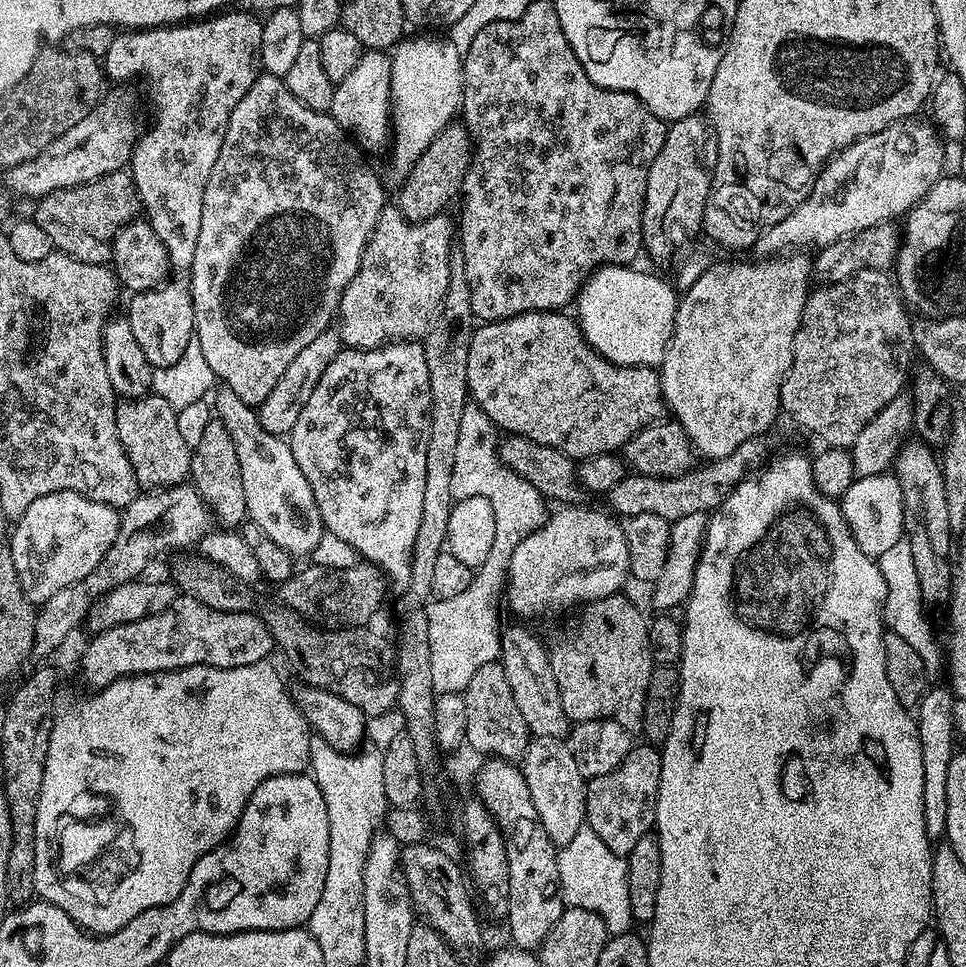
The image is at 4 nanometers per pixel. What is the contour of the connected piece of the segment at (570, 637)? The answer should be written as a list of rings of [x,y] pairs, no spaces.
[[[617,594],[602,597],[583,605],[584,613],[576,620],[572,632],[560,636],[548,652],[548,661],[554,670],[554,682],[558,682],[558,694],[562,698],[562,710],[569,721],[613,720],[629,734],[640,734],[644,730],[644,703],[646,686],[650,686],[650,674],[654,661],[650,654],[648,637],[649,621],[624,597]]]

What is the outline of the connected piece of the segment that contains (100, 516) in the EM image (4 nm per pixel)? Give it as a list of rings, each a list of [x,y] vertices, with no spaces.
[[[55,492],[30,502],[22,518],[15,521],[10,532],[12,541],[6,548],[7,555],[14,562],[14,570],[18,570],[18,582],[29,602],[34,606],[45,604],[52,595],[58,594],[58,590],[62,590],[62,586],[70,586],[86,578],[86,574],[90,574],[90,570],[94,570],[98,562],[102,562],[119,529],[120,512],[117,509],[102,502],[94,502],[77,492]]]

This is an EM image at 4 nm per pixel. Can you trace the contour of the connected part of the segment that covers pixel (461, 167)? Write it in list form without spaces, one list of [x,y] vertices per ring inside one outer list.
[[[453,122],[447,124],[443,130],[434,138],[434,142],[430,142],[430,146],[426,146],[423,158],[418,162],[414,162],[414,166],[408,172],[408,177],[399,185],[400,197],[394,200],[395,207],[400,209],[400,212],[411,224],[417,224],[423,220],[429,220],[435,216],[441,215],[445,211],[444,207],[451,202],[452,199],[457,199],[460,192],[460,183],[464,181],[464,175],[468,169],[469,162],[472,161],[472,149],[474,145],[471,136],[468,134],[468,129],[463,123]]]

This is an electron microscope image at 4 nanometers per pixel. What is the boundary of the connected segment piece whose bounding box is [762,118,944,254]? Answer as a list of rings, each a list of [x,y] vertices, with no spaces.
[[[920,118],[897,120],[878,134],[870,134],[837,152],[821,168],[808,197],[785,220],[764,233],[762,248],[772,252],[768,254],[780,254],[785,250],[808,250],[804,248],[812,247],[822,249],[838,242],[838,238],[846,238],[858,230],[866,230],[866,226],[878,226],[882,222],[892,222],[903,217],[912,209],[912,205],[919,202],[938,183],[941,179],[940,171],[944,168],[941,133],[931,123],[928,124],[923,124]]]

